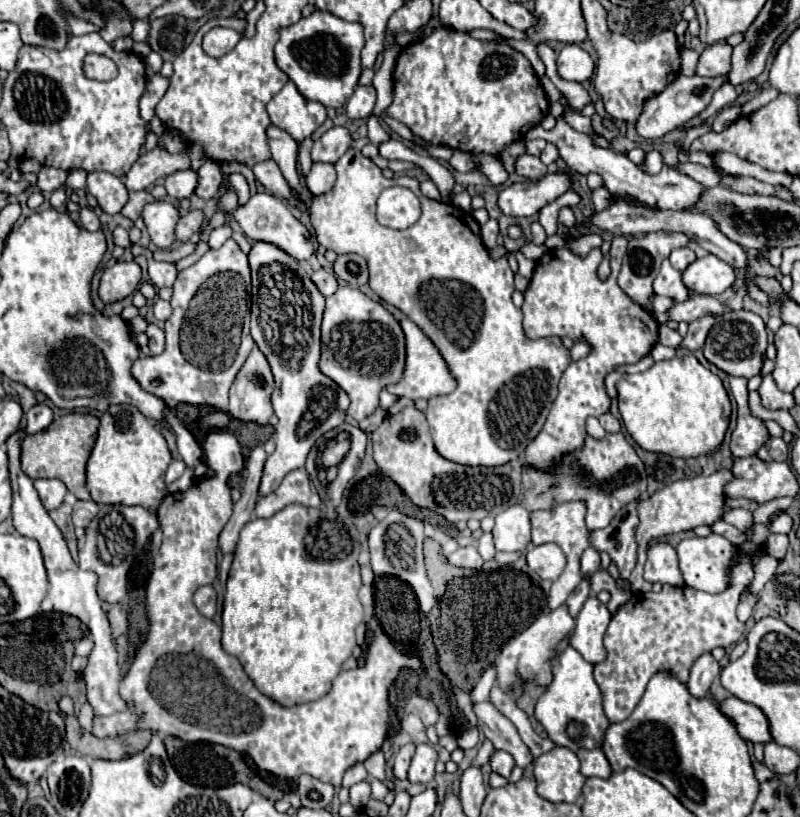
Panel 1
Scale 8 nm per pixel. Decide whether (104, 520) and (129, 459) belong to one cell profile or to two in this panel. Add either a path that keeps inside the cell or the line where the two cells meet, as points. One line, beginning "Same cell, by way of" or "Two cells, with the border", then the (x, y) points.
Two cells, with the border (99, 505), (138, 505), (143, 506), (146, 510), (149, 510), (151, 513), (157, 513)

